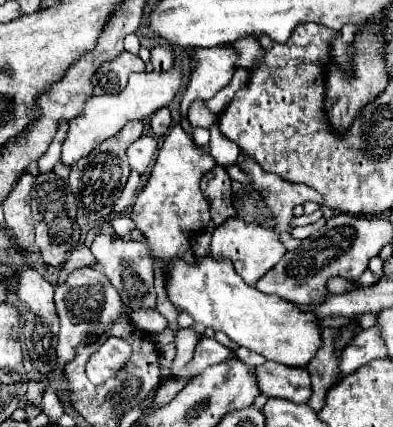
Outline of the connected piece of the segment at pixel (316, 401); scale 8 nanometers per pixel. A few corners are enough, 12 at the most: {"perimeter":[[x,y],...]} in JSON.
{"perimeter":[[323,328],[323,348],[309,362],[309,406],[321,410],[339,382],[333,340],[339,328]]}

